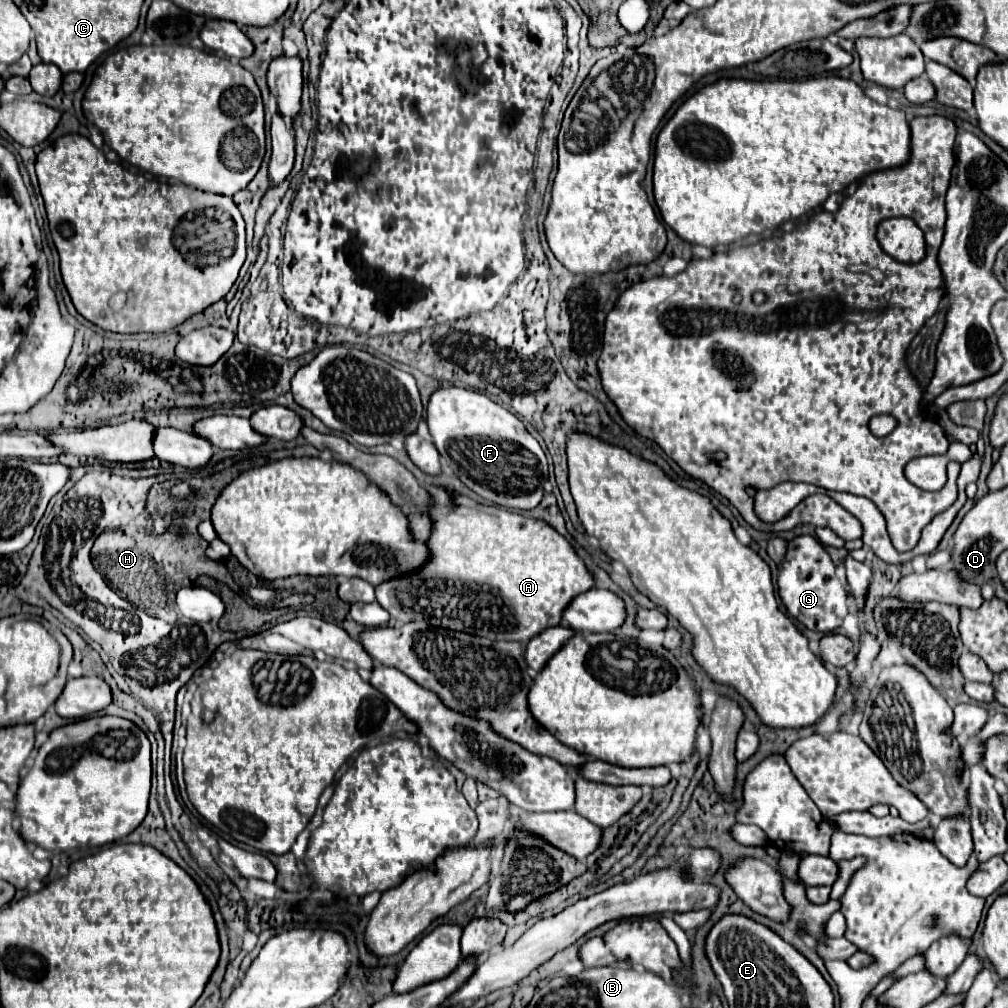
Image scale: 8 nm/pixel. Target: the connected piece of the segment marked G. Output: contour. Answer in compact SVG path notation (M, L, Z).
M798 535L788 541L786 559L778 567L778 595L786 611L810 631L832 633L848 615L848 593L836 575L830 555L814 535Z

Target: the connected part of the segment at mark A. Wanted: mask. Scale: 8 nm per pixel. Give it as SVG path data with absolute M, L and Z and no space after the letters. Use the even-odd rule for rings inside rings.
M430 487L428 489L434 495L434 503L432 503L432 537L428 539L430 551L432 551L432 559L430 563L420 569L418 573L412 575L404 575L400 579L392 579L386 581L382 585L376 587L376 599L378 603L400 623L408 623L408 621L428 621L436 627L446 627L446 629L454 629L454 631L464 631L470 635L478 635L478 637L488 637L494 641L520 641L520 643L528 643L534 635L540 635L544 629L548 627L556 627L562 623L562 611L572 603L574 597L578 597L580 593L586 593L588 589L594 587L594 575L586 569L586 563L582 561L582 557L574 551L574 547L570 545L570 541L566 537L562 537L558 531L554 531L554 527L550 527L546 521L540 519L532 519L532 517L524 517L520 513L508 511L504 507L494 507L494 505L480 505L468 497L450 497L448 493Z

